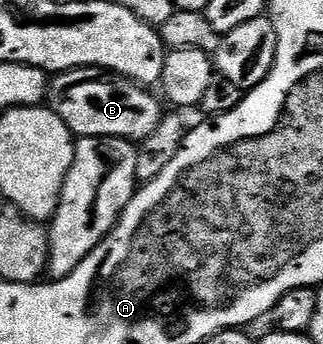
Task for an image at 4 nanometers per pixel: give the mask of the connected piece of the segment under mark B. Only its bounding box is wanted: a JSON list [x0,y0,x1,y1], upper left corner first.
[49,78,165,142]

